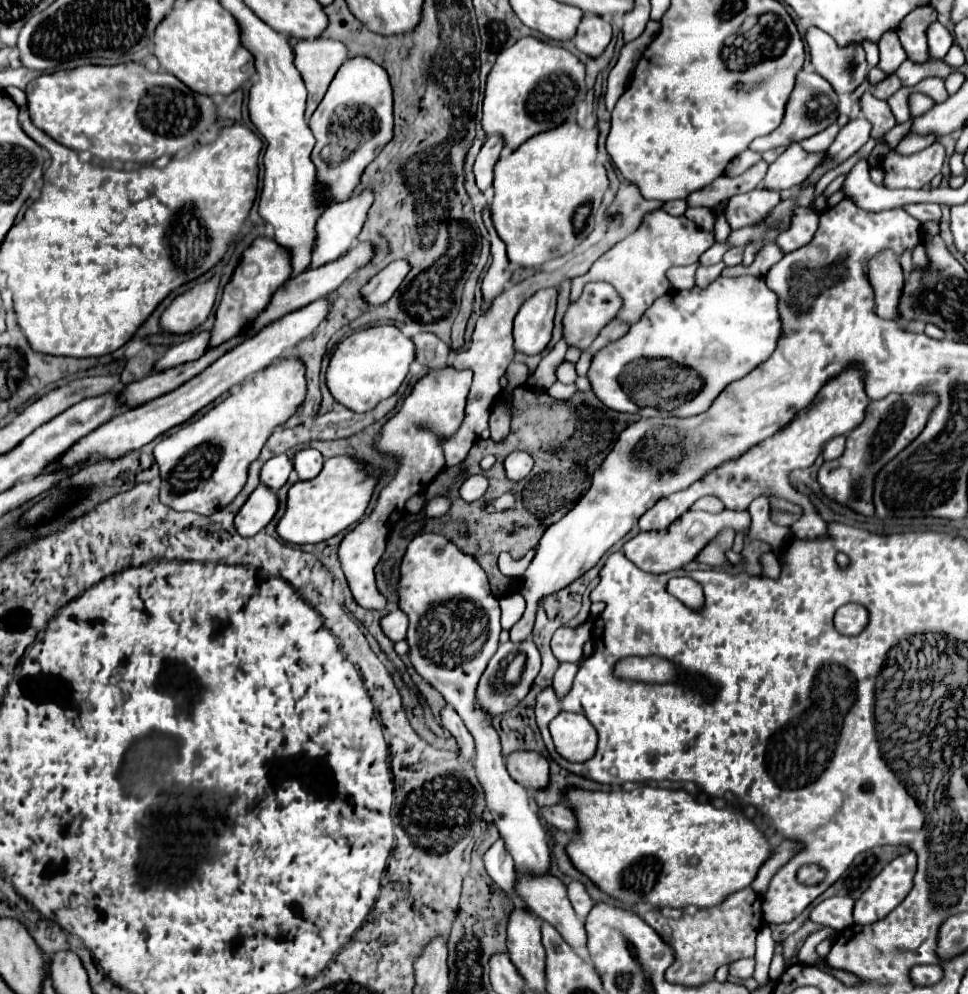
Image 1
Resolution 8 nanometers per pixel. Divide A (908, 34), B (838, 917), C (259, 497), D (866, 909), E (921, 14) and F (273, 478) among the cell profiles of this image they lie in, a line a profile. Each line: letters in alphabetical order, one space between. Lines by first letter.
A E
B
C
D
F

